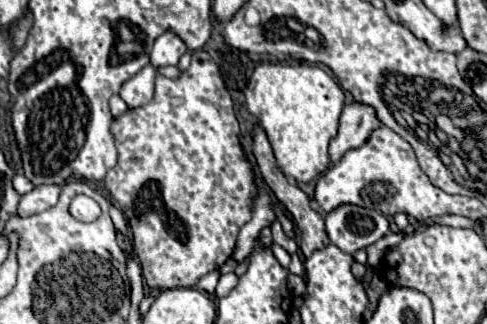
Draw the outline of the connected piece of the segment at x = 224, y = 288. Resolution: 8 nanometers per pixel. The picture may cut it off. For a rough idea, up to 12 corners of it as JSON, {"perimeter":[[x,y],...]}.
{"perimeter":[[237,274],[221,276],[215,294],[227,296],[237,286]]}

